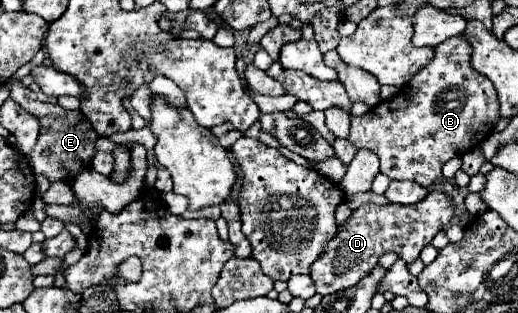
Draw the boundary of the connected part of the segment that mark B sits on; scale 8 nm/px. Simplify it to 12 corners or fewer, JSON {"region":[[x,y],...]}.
{"region":[[464,33],[348,141],[422,187],[500,119]]}

